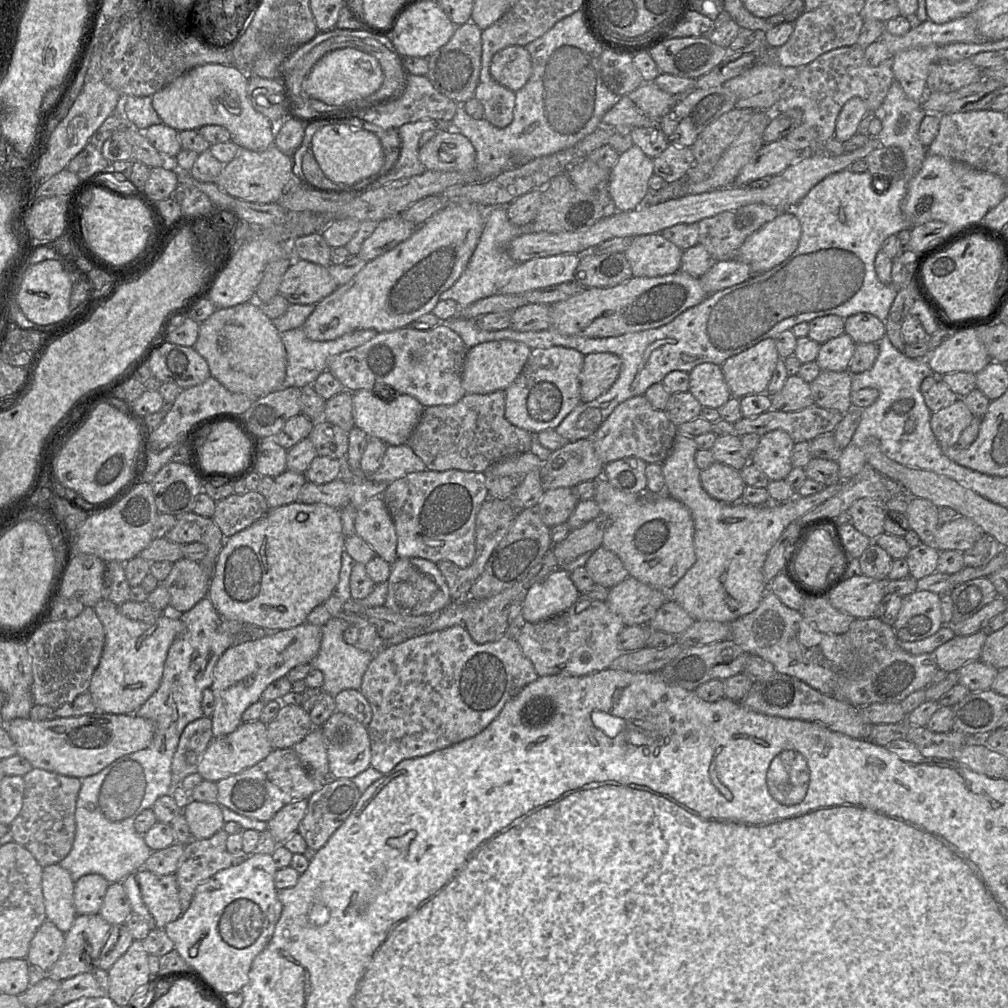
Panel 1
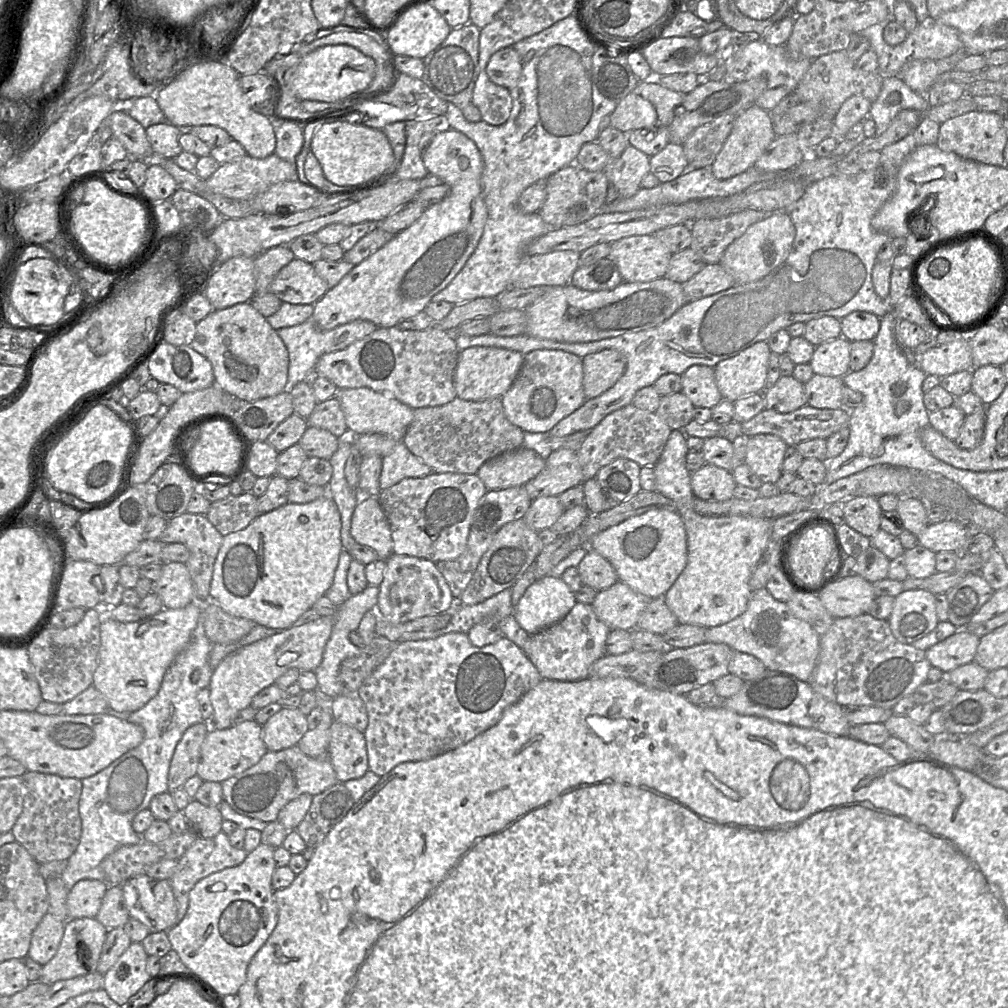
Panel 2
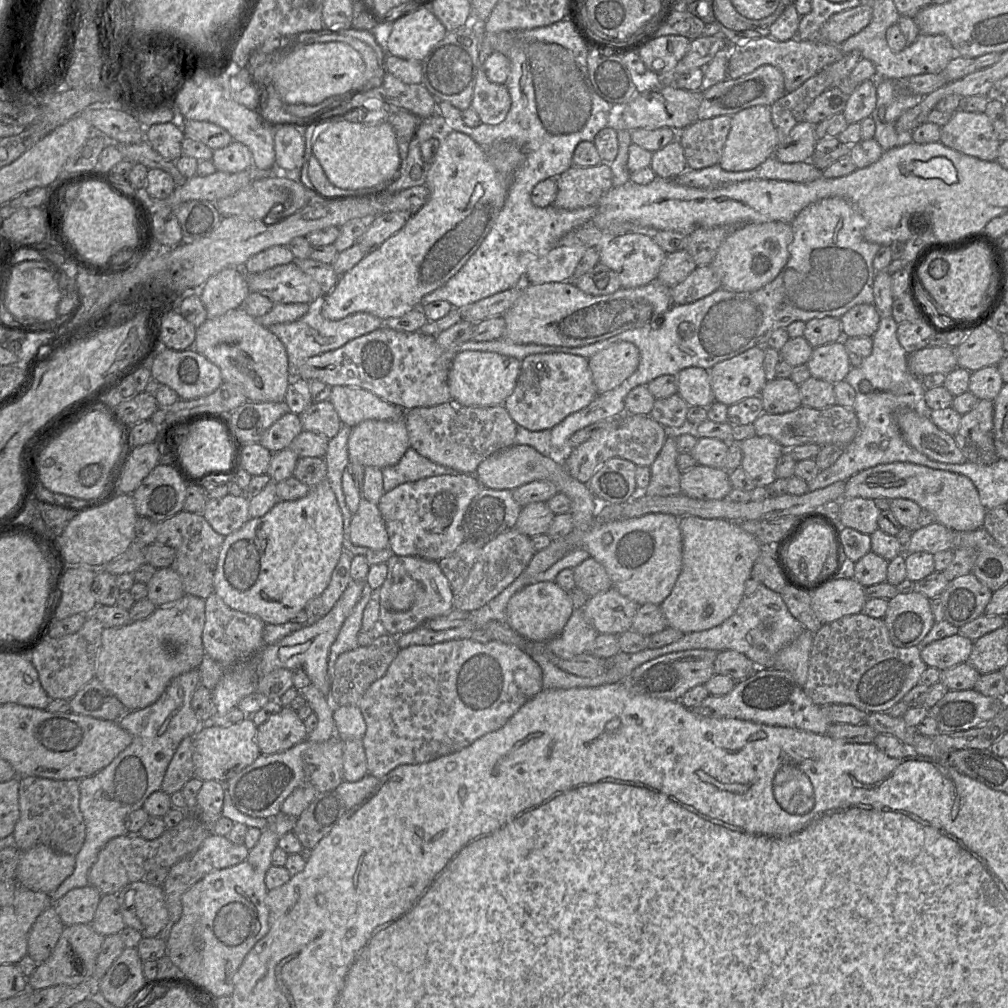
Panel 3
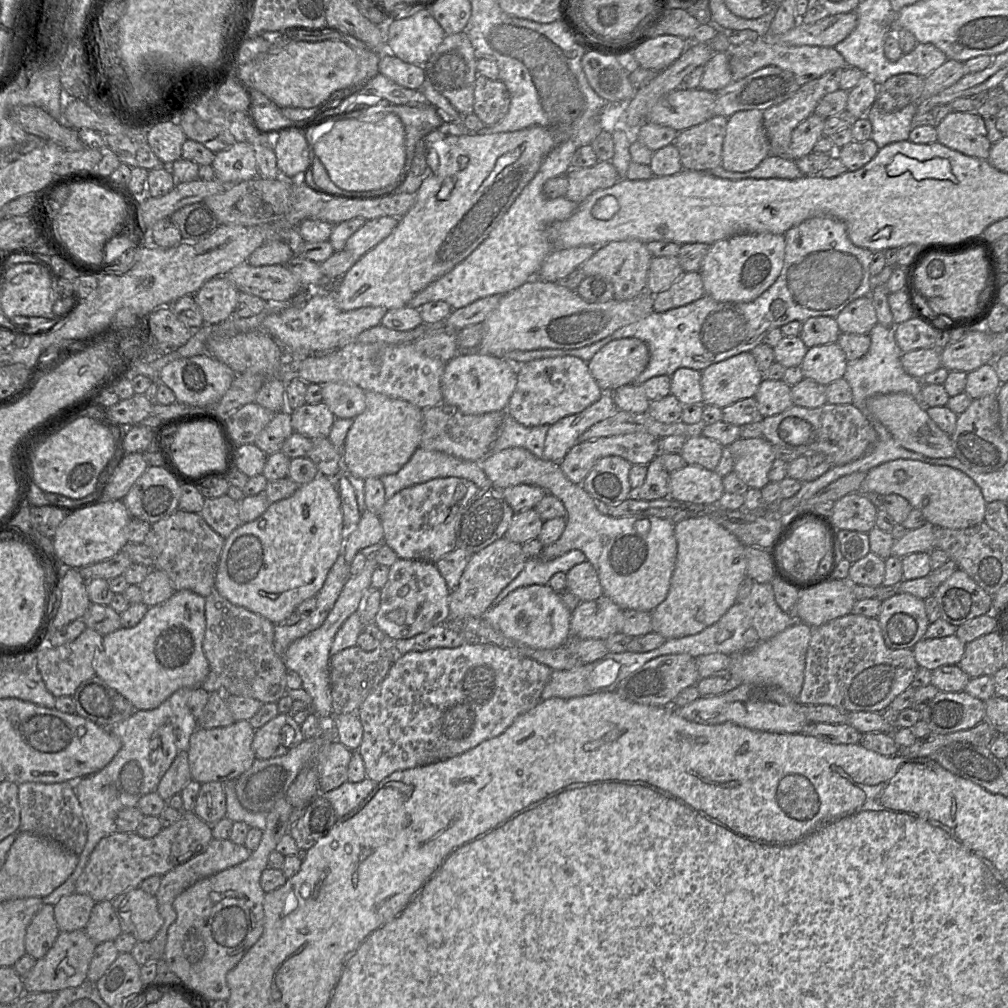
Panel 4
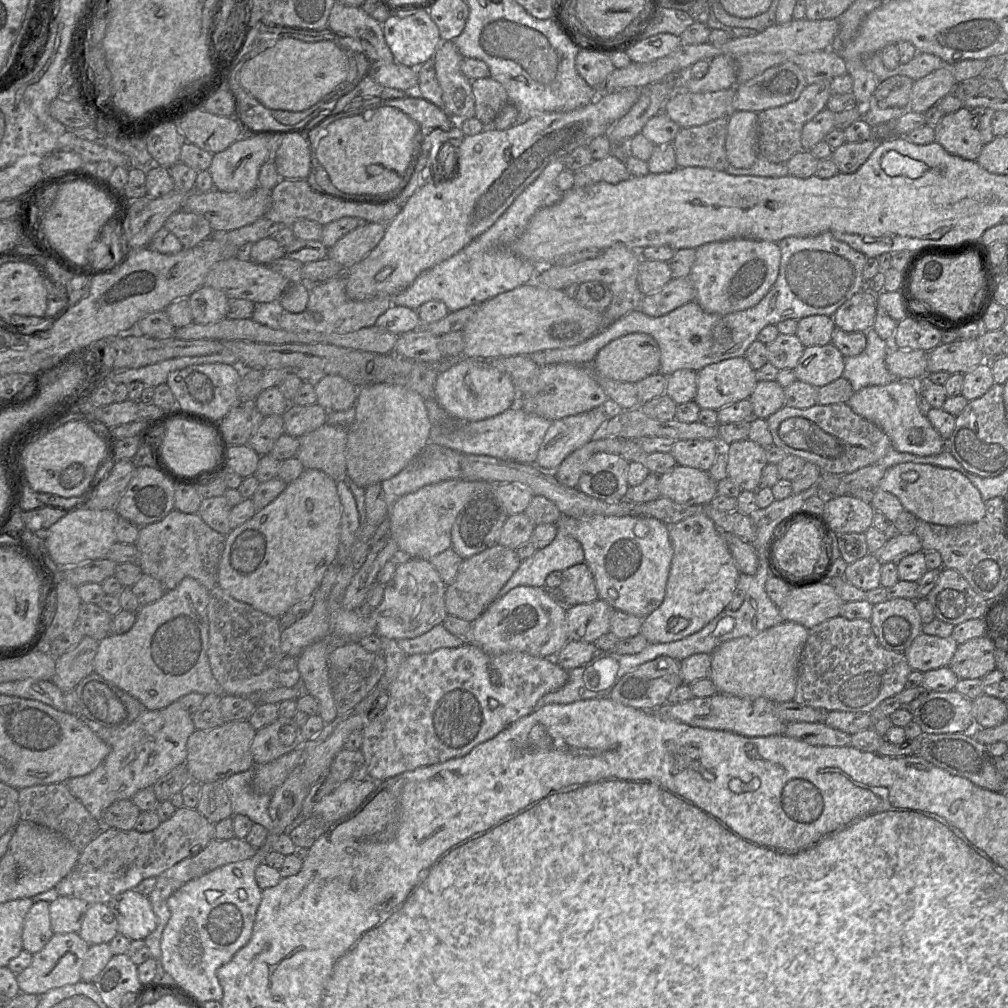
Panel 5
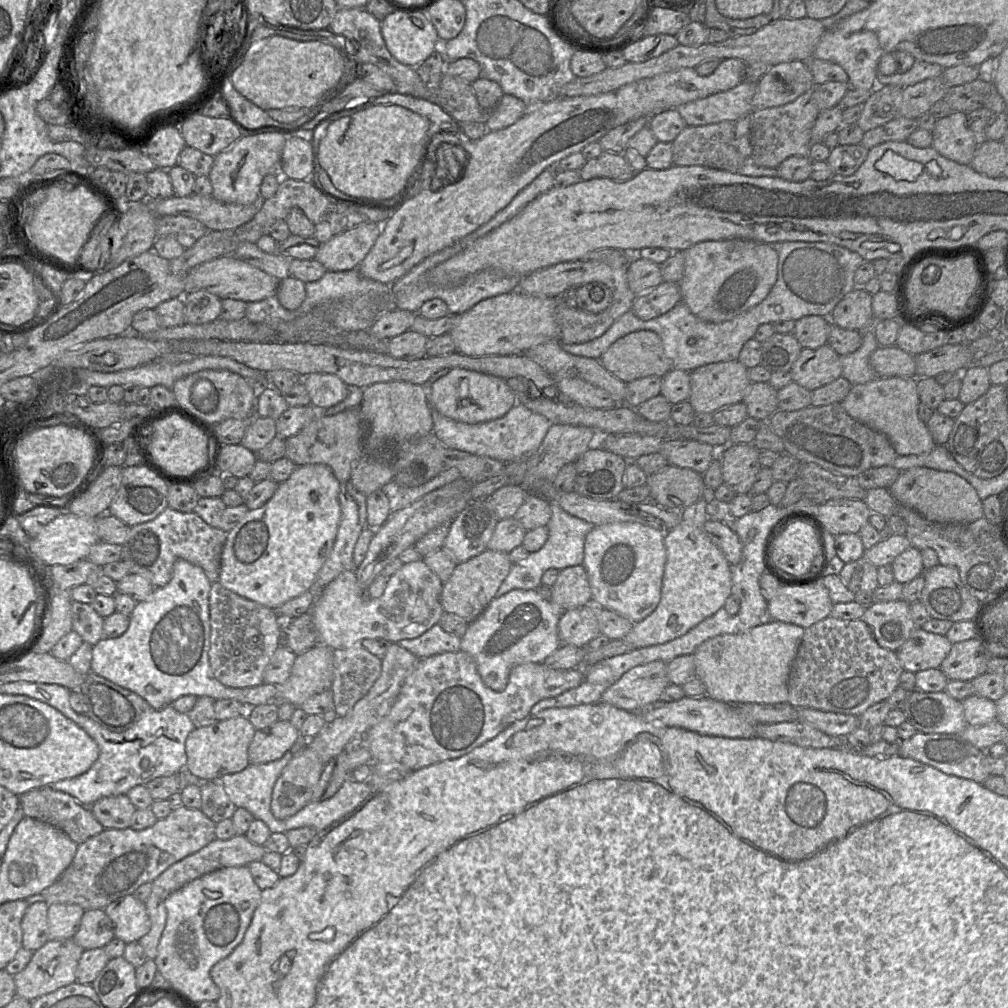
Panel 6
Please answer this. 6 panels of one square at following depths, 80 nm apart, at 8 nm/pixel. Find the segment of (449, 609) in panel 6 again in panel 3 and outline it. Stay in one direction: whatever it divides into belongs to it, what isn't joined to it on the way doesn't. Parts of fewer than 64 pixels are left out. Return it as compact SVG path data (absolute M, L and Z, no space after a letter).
M514 528L496 536L482 547L466 582L454 594L453 609L471 612L486 605L524 572L535 554L531 538Z

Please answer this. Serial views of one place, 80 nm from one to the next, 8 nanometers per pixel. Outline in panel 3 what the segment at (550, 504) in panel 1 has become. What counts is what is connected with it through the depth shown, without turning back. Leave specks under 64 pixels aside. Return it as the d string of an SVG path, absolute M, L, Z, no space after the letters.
M535 502L522 508L514 529L533 538L546 534L555 514L545 502Z

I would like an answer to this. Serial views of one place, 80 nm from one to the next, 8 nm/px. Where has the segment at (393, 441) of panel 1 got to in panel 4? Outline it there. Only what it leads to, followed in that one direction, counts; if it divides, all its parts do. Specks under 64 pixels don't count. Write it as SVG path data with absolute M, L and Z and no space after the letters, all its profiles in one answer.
M329 382L322 385L322 395L336 418L354 419L366 407L365 391L356 385Z

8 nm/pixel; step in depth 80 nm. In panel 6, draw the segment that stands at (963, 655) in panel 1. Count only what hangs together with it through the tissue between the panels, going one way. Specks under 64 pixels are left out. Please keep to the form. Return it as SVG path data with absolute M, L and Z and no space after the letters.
M916 627L907 641L895 652L903 669L916 673L930 668L940 668L951 647L952 643L945 635Z

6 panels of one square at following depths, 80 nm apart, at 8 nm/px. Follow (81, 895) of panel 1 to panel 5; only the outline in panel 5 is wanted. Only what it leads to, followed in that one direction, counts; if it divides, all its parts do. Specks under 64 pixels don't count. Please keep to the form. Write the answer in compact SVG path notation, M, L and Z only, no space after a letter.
M61 897L50 903L50 920L55 934L79 932L89 903L74 897Z

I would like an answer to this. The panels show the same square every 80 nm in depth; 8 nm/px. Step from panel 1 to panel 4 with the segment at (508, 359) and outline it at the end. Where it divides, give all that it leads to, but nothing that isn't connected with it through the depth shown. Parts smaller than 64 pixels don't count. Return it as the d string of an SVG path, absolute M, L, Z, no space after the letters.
M459 351L446 362L441 378L442 402L456 407L464 414L506 412L516 388L517 377L516 366L503 358L482 352Z

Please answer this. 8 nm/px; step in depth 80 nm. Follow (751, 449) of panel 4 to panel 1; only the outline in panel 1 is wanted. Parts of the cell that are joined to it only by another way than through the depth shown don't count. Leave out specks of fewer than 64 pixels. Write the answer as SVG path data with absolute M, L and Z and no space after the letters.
M783 430L763 434L750 462L762 470L771 481L784 480L794 468L791 461L795 442Z

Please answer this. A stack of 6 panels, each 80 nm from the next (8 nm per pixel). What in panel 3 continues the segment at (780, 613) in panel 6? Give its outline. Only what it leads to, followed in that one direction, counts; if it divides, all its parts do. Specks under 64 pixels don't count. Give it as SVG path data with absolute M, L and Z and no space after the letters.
M854 578L833 580L809 593L812 609L823 625L844 616L862 613L868 600L865 588Z

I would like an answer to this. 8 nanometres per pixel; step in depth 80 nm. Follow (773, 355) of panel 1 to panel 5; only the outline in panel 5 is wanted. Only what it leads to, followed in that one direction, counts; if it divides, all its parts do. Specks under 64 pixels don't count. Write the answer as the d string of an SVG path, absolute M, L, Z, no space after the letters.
M745 356L709 364L697 372L694 401L701 409L719 410L749 399L757 382L756 371Z

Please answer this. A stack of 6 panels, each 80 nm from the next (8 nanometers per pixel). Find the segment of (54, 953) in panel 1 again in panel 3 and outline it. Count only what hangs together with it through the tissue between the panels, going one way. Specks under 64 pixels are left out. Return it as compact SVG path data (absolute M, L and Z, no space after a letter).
M52 905L34 922L28 936L27 954L38 964L44 962L55 948L65 925Z

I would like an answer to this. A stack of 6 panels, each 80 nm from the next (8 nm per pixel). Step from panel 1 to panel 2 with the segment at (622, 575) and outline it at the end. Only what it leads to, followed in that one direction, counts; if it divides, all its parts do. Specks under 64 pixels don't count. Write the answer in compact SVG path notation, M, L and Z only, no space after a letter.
M588 550L577 568L583 586L591 587L597 592L606 590L619 581L612 564L591 550Z

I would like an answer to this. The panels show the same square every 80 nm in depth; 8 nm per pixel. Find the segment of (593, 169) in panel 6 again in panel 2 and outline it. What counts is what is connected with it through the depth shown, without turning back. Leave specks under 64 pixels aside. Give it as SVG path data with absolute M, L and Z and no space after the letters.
M573 163L545 180L546 199L538 213L546 223L555 228L583 223L602 213L608 187L609 177L606 170L590 171Z

